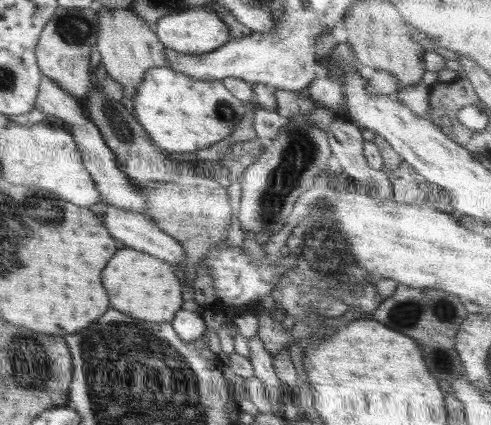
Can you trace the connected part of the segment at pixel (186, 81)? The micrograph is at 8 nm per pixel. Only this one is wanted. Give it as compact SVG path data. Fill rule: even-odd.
M160 66L150 68L134 94L134 117L153 144L170 152L191 153L228 137L246 117L246 103L236 98L222 81L194 80Z

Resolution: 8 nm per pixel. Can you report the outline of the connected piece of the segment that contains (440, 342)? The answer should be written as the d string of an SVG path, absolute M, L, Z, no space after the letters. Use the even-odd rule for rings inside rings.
M398 283L392 296L384 299L371 316L374 320L390 326L392 330L398 330L400 334L410 334L410 338L416 338L422 346L426 366L430 366L434 378L446 382L454 376L465 375L464 366L455 348L455 336L468 314L462 298L448 291Z

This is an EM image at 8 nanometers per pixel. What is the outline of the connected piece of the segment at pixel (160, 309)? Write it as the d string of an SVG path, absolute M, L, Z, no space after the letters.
M132 247L118 249L102 272L104 288L110 294L112 308L134 318L150 322L171 322L181 309L182 288L171 264Z

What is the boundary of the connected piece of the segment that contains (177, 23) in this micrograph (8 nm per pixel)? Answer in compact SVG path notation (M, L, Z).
M205 7L190 8L160 18L154 26L154 32L165 48L189 55L210 53L231 39L228 26L220 16Z

